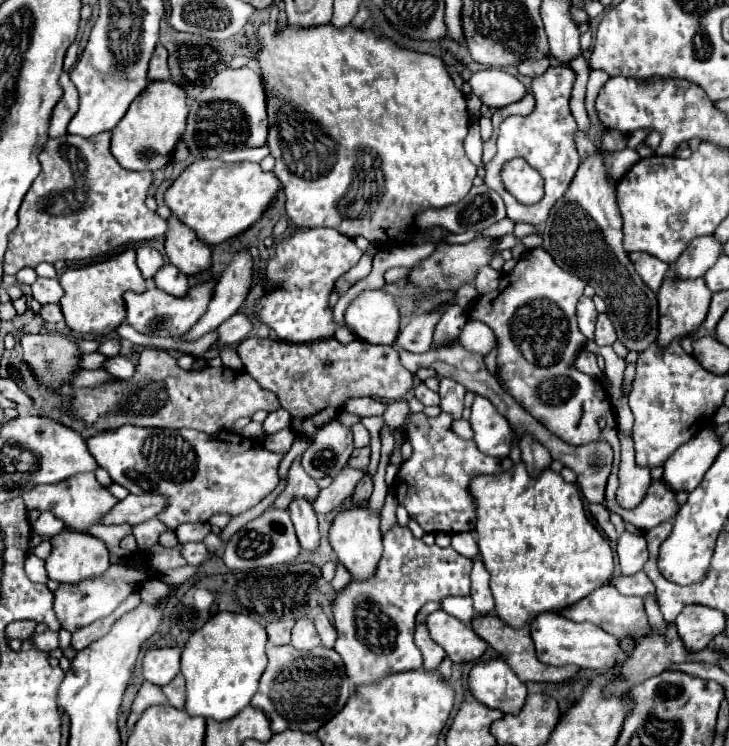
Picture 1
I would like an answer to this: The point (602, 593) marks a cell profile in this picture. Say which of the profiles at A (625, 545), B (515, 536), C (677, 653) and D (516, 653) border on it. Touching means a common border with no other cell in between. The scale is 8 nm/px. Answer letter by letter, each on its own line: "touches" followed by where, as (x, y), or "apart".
A: apart
B: touches (584, 596)
C: touches (645, 634)
D: apart

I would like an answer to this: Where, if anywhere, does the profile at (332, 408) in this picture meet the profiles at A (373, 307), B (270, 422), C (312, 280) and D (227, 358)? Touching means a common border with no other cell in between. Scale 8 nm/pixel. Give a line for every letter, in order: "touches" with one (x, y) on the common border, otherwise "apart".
A: touches (372, 342)
B: touches (288, 413)
C: touches (301, 342)
D: touches (239, 358)

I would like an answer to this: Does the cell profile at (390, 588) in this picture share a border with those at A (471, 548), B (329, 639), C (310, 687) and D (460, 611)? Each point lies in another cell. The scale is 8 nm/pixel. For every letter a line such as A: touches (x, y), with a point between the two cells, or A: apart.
A: touches (461, 553)
B: touches (336, 631)
C: touches (344, 667)
D: touches (455, 596)

